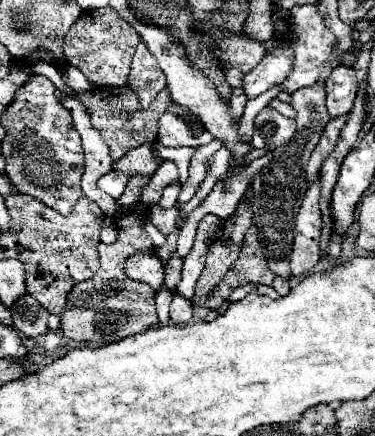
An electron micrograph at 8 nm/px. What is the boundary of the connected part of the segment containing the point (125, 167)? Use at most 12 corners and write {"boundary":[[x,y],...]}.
{"boundary":[[154,143],[130,149],[114,171],[152,175],[162,159]]}

